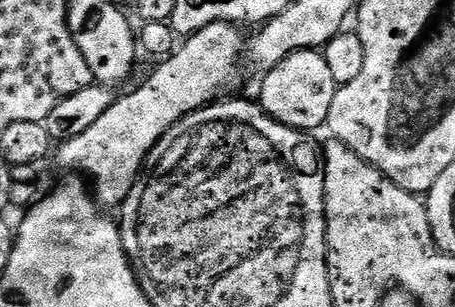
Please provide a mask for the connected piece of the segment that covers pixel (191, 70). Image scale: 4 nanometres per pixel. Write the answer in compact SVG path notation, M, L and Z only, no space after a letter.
M216 21L205 25L199 31L194 31L160 62L163 64L136 91L131 91L128 95L120 94L115 103L109 105L105 113L101 113L101 118L94 125L89 125L85 133L81 133L81 137L65 139L58 144L57 155L59 151L60 165L68 167L71 170L68 172L82 173L86 176L93 188L93 198L100 207L122 208L136 179L144 170L149 153L155 148L157 141L161 141L163 134L173 129L173 125L177 125L177 121L181 121L197 109L206 107L208 103L214 103L220 97L234 92L231 90L243 79L243 63L245 67L245 35L243 39L239 31L242 30L236 24L226 21Z

